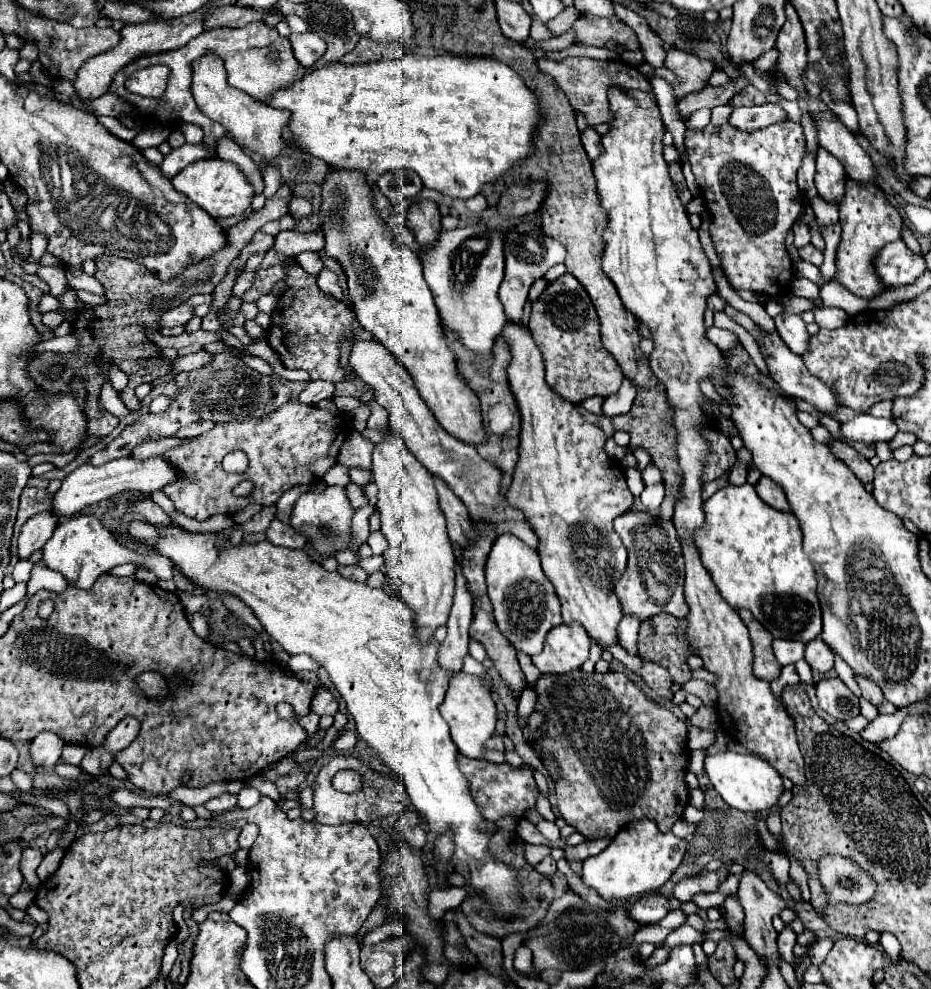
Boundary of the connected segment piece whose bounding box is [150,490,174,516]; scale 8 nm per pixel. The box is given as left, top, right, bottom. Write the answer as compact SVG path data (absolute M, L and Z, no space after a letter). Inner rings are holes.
M160 490L160 492L154 492L150 498L152 498L152 500L154 500L154 502L156 502L168 516L174 514L174 504L172 504L172 500L170 500L162 490Z

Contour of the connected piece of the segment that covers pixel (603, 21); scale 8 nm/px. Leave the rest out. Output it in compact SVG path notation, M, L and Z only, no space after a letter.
M582 14L574 24L574 44L604 48L608 42L622 46L624 50L640 50L640 40L636 32L624 24L620 18L596 18Z

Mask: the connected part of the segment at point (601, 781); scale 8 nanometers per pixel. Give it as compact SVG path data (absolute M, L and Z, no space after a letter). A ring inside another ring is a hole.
M566 672L542 674L534 692L538 694L536 710L546 716L540 726L542 736L536 740L534 750L544 762L544 768L554 780L558 808L566 824L574 826L586 840L616 836L626 824L650 818L662 832L668 832L676 820L682 818L688 806L686 774L686 722L664 706L654 704L638 684L624 672Z

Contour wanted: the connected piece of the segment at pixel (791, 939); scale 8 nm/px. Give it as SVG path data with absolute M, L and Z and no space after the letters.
M786 924L785 929L778 934L777 944L779 954L786 962L790 962L792 966L796 966L796 958L794 958L793 952L796 940L797 935L791 928L788 928L788 924Z

